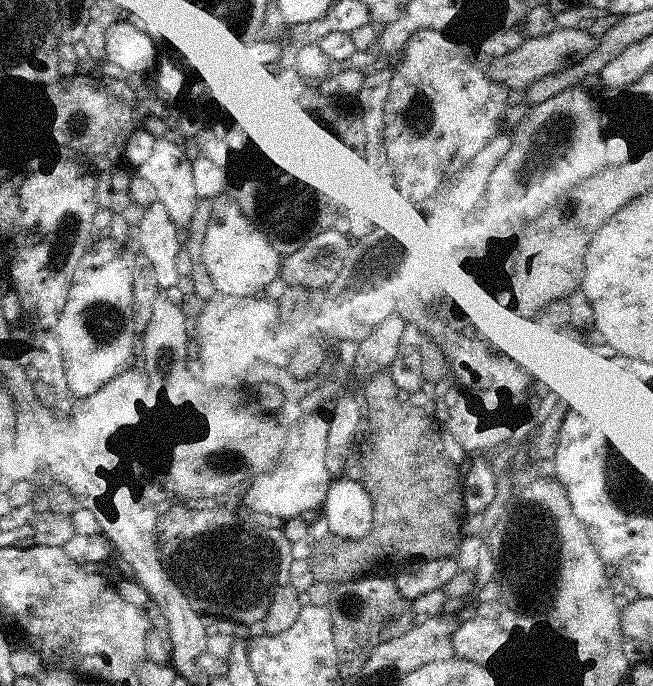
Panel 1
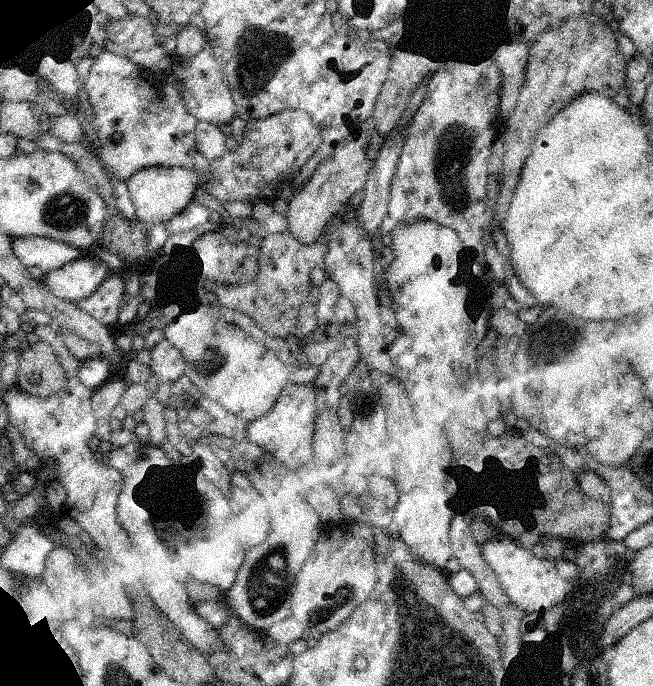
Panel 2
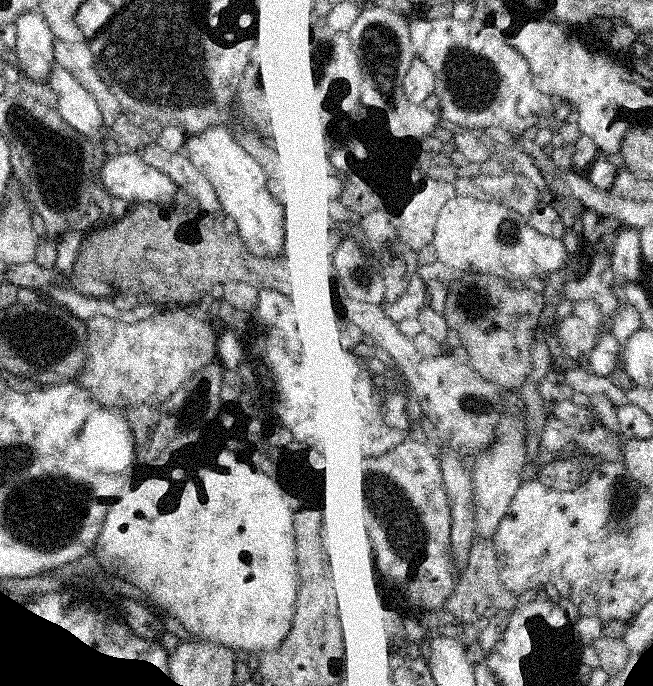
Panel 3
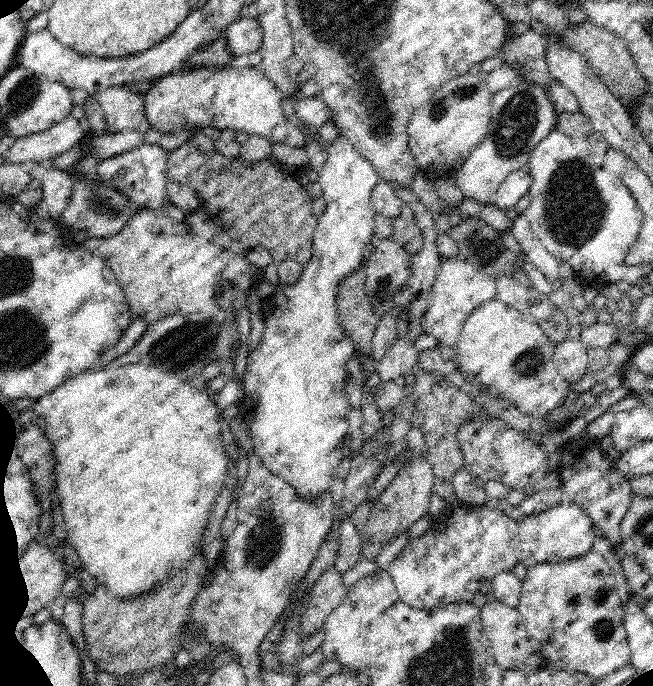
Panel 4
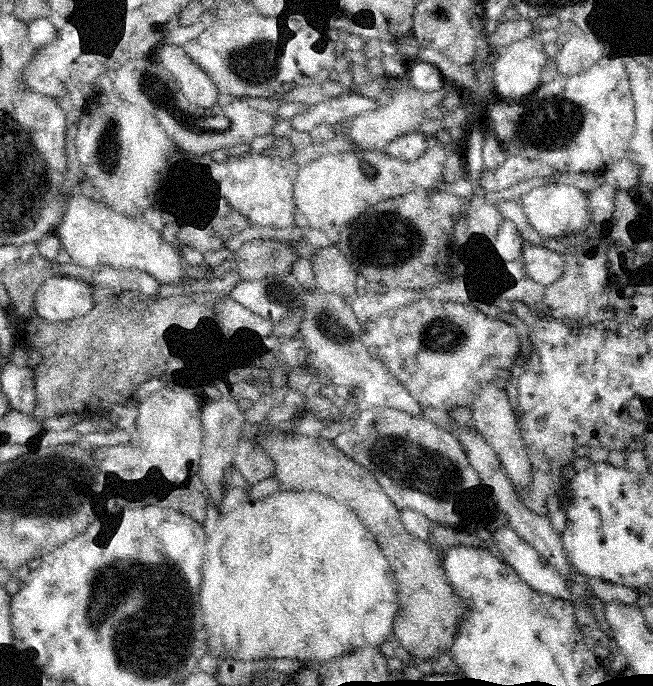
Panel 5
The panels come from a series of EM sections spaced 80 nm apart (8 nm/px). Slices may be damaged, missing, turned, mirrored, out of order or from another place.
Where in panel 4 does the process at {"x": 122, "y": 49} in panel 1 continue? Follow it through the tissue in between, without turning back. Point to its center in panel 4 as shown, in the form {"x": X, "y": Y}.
{"x": 648, "y": 456}

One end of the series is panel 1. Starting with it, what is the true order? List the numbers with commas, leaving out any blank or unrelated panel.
1, 5, 3, 2, 4

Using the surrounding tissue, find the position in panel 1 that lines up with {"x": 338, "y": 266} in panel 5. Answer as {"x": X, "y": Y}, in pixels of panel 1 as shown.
{"x": 317, "y": 250}

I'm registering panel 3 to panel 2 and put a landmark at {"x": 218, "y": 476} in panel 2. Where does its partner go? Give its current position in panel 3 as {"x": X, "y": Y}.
{"x": 457, "y": 138}

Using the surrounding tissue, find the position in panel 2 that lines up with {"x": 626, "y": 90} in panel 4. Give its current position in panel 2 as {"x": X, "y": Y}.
{"x": 159, "y": 632}

